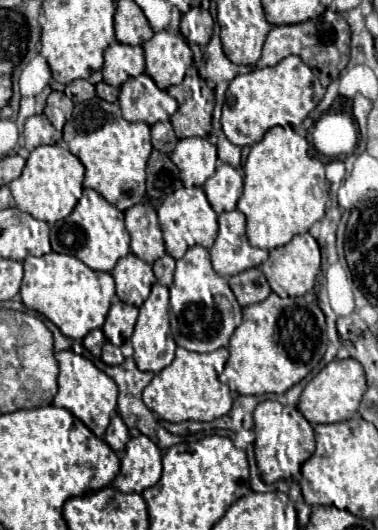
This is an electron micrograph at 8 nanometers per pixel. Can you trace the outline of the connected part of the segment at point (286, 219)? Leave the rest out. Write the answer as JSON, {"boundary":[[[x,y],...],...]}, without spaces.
{"boundary":[[[272,127],[264,139],[252,147],[244,163],[244,193],[238,201],[238,209],[246,215],[246,235],[250,245],[272,251],[284,247],[294,235],[308,233],[308,229],[324,217],[328,195],[330,189],[324,177],[324,163],[314,155],[310,143],[290,127]]]}

